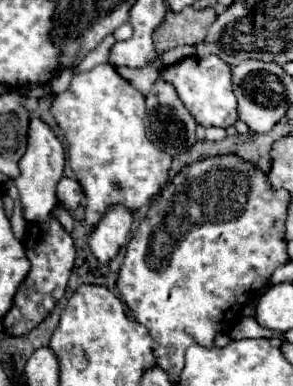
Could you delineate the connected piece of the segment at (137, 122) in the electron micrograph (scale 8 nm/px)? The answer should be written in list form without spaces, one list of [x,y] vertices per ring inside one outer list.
[[[99,64],[89,72],[75,74],[69,88],[55,94],[51,114],[65,134],[67,162],[87,196],[85,220],[89,230],[93,230],[111,204],[139,210],[165,186],[171,156],[147,140],[143,126],[145,100],[111,64]]]

